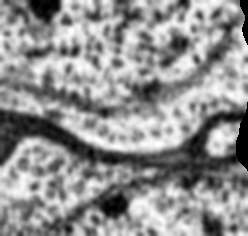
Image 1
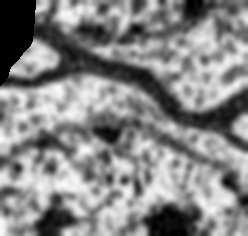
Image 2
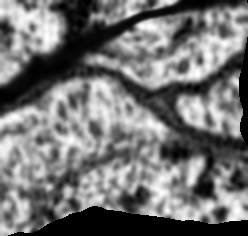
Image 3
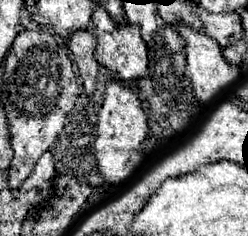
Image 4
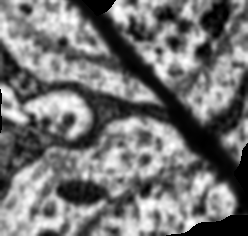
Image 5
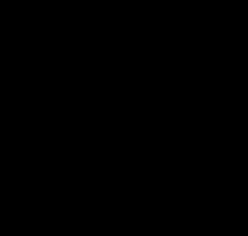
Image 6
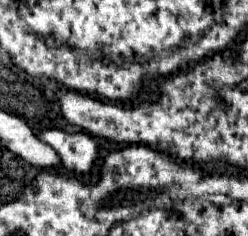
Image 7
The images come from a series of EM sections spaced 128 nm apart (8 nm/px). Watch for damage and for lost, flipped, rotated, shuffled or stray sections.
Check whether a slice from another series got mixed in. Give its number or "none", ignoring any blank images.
4

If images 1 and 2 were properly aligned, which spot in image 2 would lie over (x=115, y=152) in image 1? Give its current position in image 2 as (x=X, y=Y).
(x=136, y=74)

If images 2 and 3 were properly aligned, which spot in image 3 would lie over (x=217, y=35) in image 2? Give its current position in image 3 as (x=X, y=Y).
(x=42, y=162)

